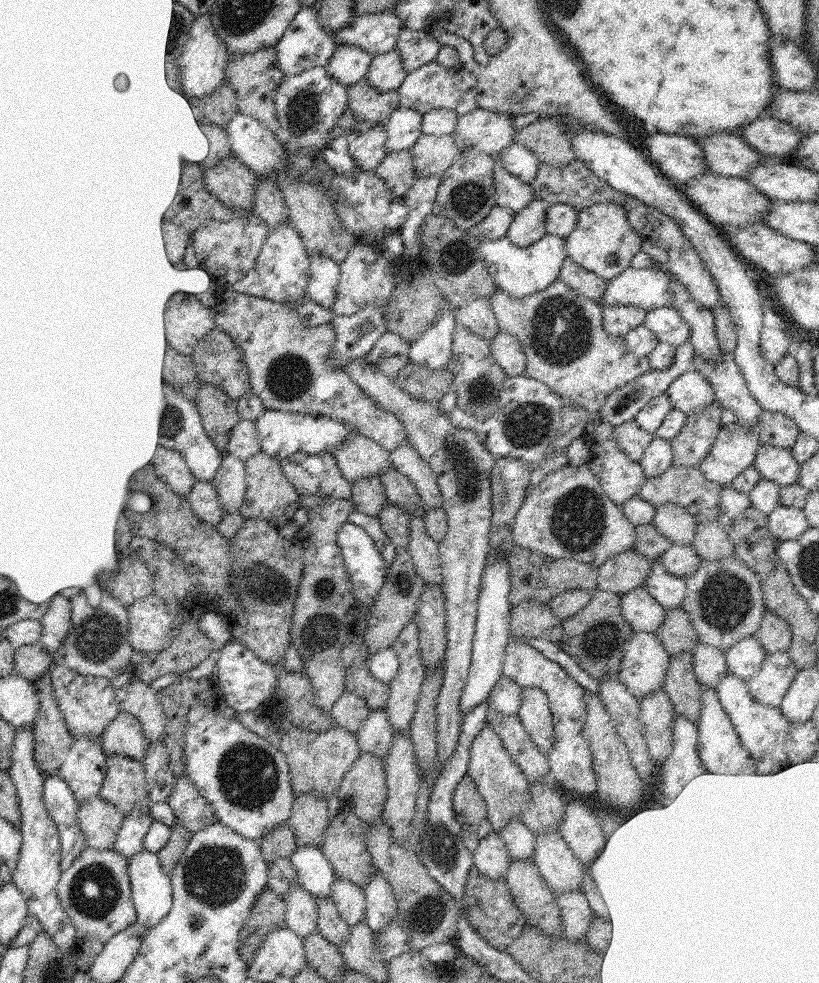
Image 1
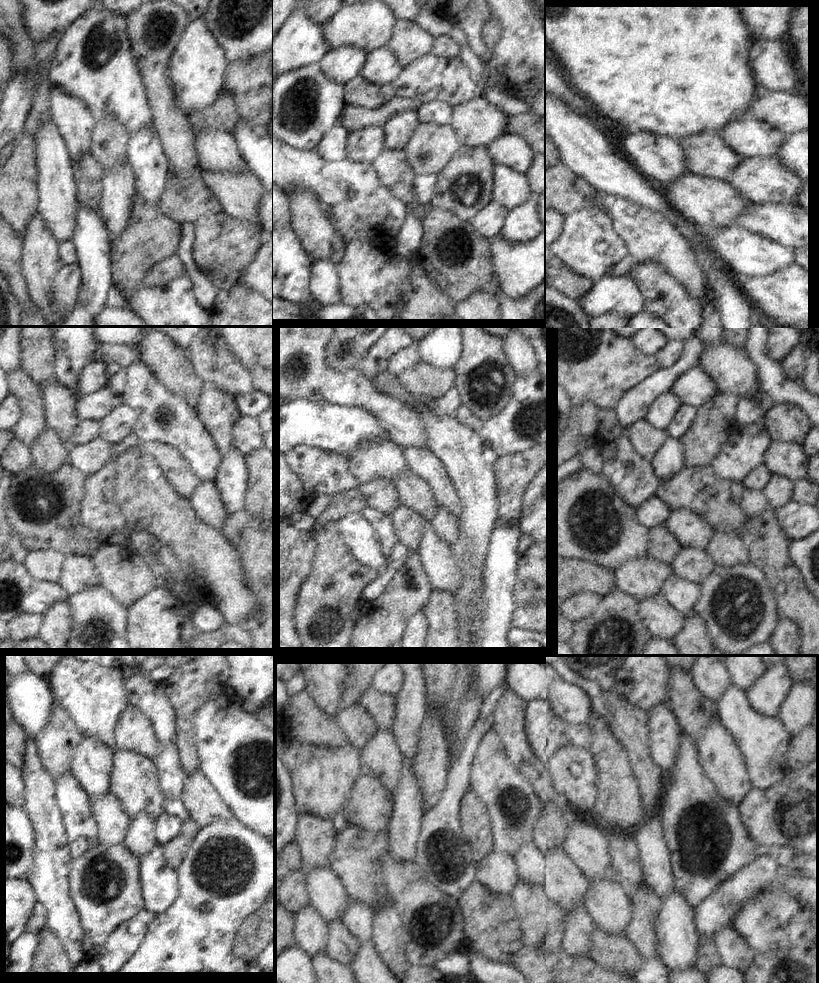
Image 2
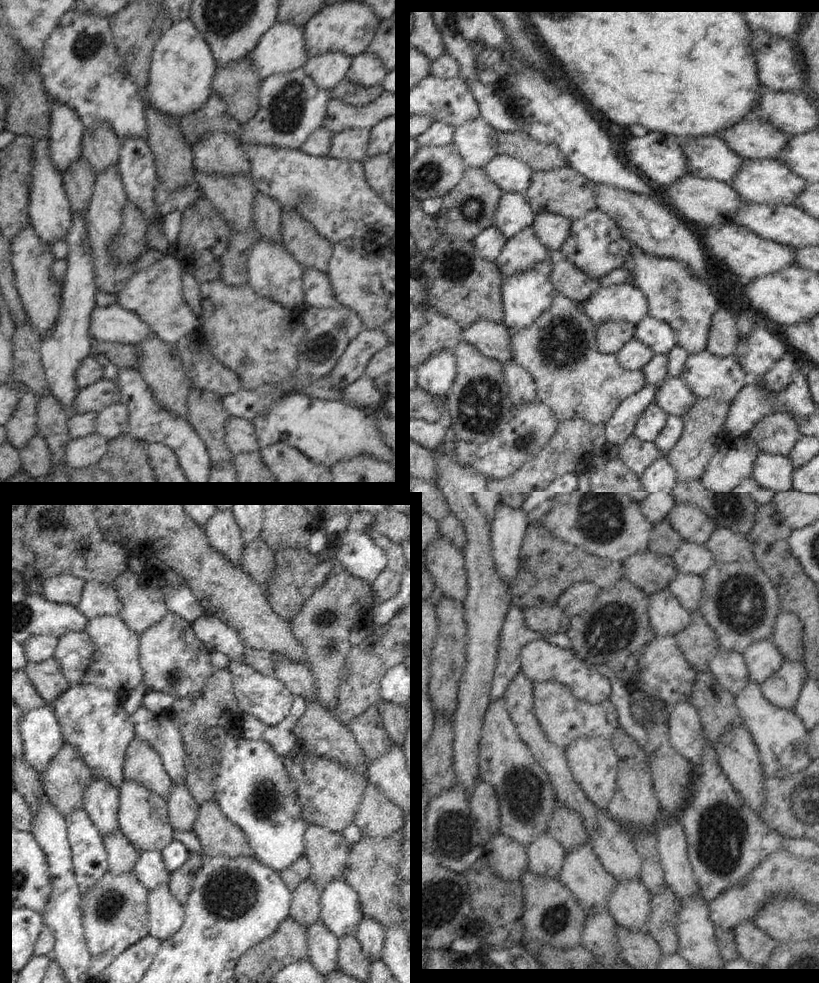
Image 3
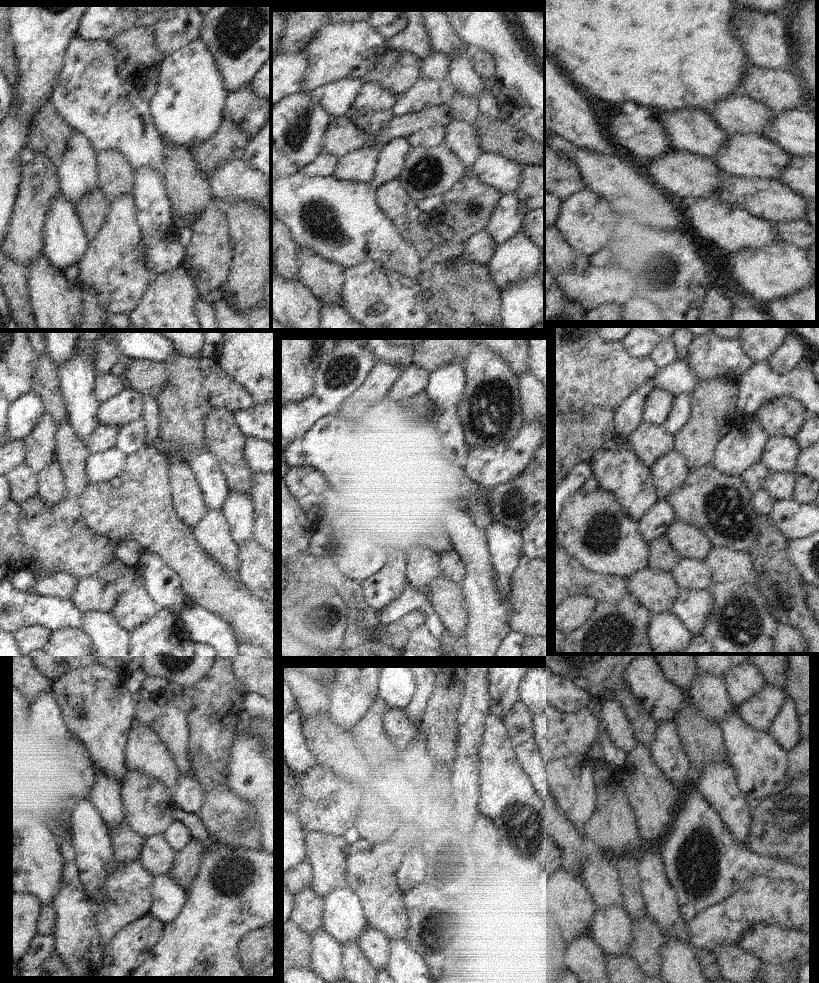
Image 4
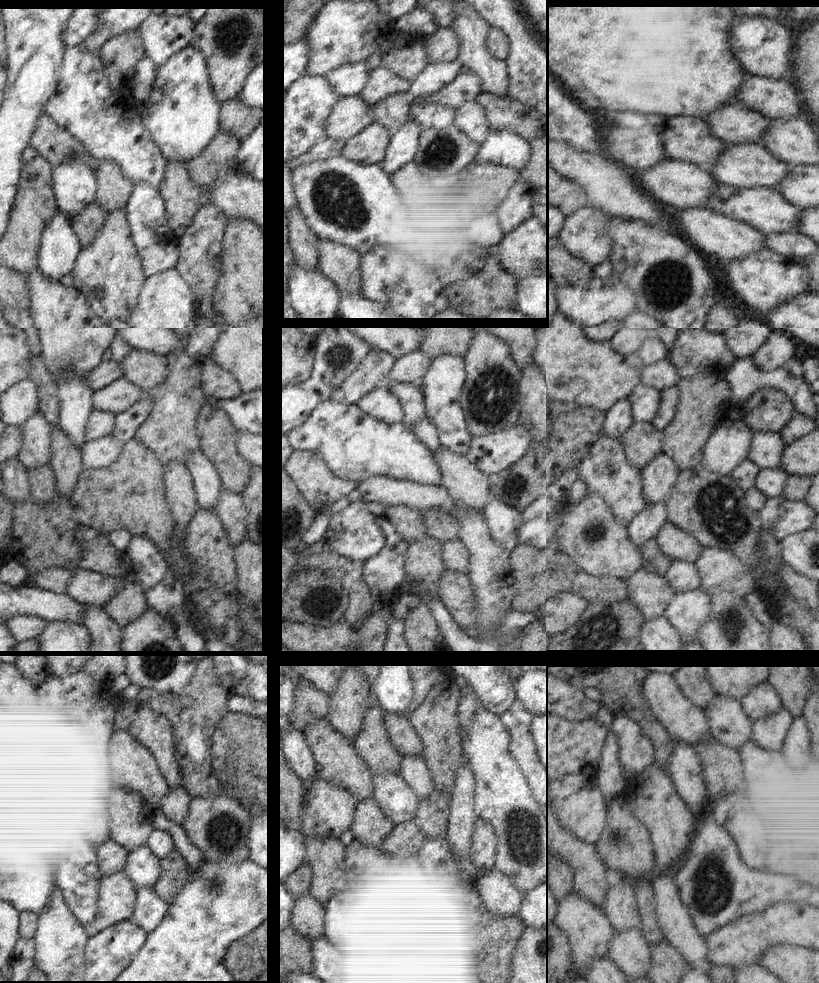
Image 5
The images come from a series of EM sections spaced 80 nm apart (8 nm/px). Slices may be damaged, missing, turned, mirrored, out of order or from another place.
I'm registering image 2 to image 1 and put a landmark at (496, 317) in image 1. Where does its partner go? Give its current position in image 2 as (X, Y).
(493, 308)

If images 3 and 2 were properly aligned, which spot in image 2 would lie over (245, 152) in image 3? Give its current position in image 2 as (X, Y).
(258, 159)

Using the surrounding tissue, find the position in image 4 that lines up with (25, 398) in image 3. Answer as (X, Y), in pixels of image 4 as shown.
(39, 413)

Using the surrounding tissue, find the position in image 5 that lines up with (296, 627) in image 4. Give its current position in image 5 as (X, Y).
(295, 610)

